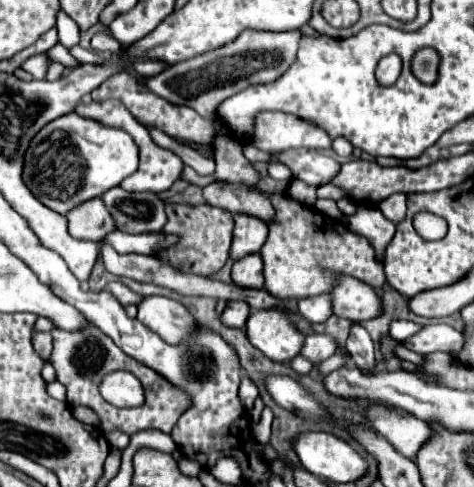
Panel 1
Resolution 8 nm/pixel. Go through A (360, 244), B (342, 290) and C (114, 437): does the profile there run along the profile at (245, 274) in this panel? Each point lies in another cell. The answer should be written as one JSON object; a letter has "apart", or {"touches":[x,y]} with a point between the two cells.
{"A":{"touches":[262,268]},"B":"apart","C":"apart"}

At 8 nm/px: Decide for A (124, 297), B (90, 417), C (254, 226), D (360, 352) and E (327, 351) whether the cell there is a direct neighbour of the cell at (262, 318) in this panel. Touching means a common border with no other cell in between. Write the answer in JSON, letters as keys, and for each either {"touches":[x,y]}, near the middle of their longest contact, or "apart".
{"A":"apart","B":"apart","C":"apart","D":"apart","E":{"touches":[303,343]}}

